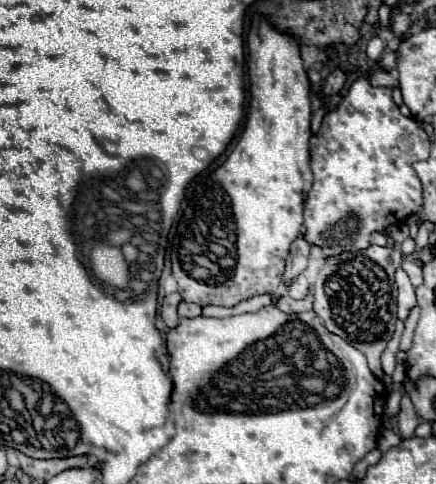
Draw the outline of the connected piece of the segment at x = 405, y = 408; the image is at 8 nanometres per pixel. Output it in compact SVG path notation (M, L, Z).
M406 392L402 396L402 402L400 402L400 412L396 416L396 422L398 422L398 430L402 434L402 438L412 438L414 436L414 428L418 426L418 414L410 402L410 397Z

